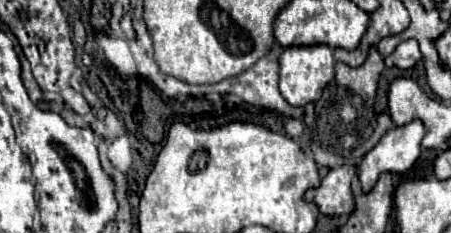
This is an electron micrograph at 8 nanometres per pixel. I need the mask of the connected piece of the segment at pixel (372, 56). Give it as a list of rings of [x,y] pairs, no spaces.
[[[370,49],[366,61],[352,69],[346,63],[336,63],[336,83],[340,87],[346,87],[360,95],[364,101],[372,101],[378,89],[378,77],[384,69],[384,61],[378,53],[378,49]]]

